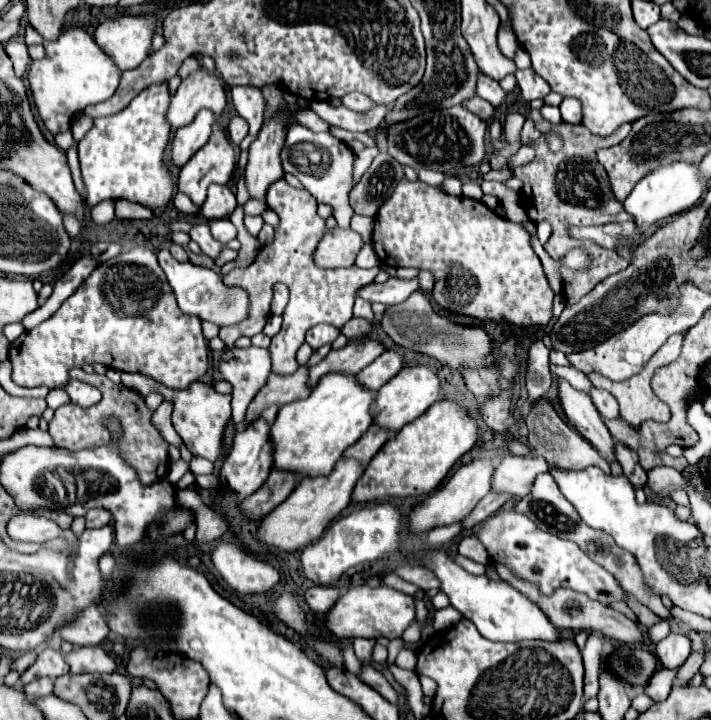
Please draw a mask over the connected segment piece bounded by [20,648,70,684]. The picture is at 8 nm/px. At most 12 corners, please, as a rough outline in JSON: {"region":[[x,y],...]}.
{"region":[[42,650],[22,674],[22,684],[40,676],[68,674],[62,652]]}

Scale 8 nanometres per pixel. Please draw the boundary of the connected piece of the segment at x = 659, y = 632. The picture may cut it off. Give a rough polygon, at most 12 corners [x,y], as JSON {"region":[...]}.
{"region":[[666,622],[648,628],[648,640],[654,644],[670,634]]}

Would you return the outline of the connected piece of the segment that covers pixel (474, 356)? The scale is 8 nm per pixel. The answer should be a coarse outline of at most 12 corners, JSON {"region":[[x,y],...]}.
{"region":[[416,290],[380,326],[402,348],[452,368],[486,368],[482,328],[432,312]]}

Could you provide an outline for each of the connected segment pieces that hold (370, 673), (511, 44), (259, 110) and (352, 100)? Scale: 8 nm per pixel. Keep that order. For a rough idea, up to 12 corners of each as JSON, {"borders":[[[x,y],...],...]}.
{"borders":[[[364,666],[360,678],[366,680],[388,702],[398,702],[394,688],[378,670]],[[508,22],[498,28],[498,48],[512,58],[518,40]],[[234,86],[236,112],[256,136],[264,124],[266,100],[256,86]],[[350,92],[342,104],[354,112],[368,112],[376,104],[360,92]]]}

